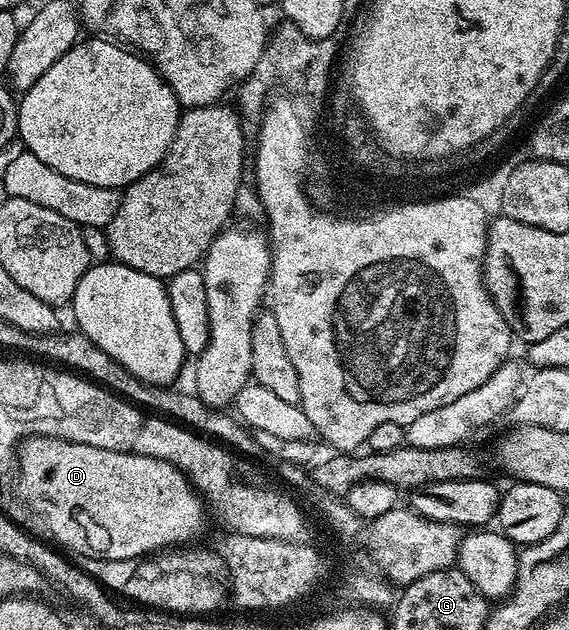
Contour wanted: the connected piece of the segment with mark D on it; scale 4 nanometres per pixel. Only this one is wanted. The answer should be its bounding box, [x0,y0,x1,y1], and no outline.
[16,434,205,560]

